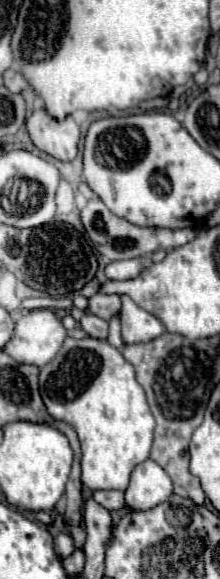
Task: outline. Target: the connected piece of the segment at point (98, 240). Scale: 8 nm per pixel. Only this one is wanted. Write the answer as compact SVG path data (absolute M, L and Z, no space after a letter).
M92 197L88 201L88 205L80 211L82 217L82 225L88 233L88 237L92 239L96 251L104 257L108 257L110 261L118 261L118 259L134 259L134 257L146 257L152 255L158 249L164 251L172 251L180 245L186 245L188 241L196 239L196 231L194 229L160 229L160 227L136 227L120 217L116 217L98 197Z

